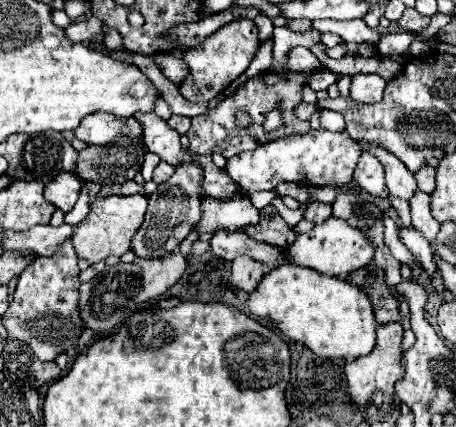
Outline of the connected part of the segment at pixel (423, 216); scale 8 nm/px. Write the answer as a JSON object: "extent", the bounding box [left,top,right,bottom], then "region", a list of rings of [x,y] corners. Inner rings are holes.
{"extent":[410,191,440,241],"region":[[[418,191],[416,197],[410,201],[410,215],[412,215],[412,225],[430,241],[436,241],[436,233],[440,231],[440,223],[432,217],[430,213],[430,195]]]}

